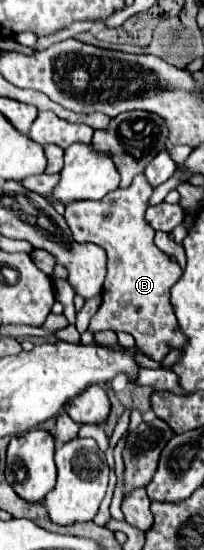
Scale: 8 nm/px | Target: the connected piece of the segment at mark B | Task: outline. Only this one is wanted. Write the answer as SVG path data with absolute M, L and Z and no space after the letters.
M138 174L128 188L118 188L98 202L70 202L66 206L66 220L78 242L94 242L108 254L108 276L102 288L102 304L92 316L90 332L128 332L136 340L136 348L148 358L162 362L174 348L186 346L186 336L178 326L178 318L170 304L170 288L180 278L178 262L170 260L154 244L154 228L146 222L144 214L154 188Z

